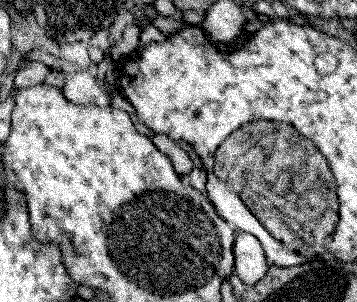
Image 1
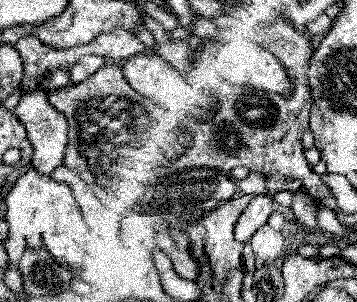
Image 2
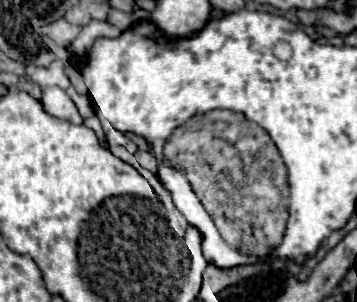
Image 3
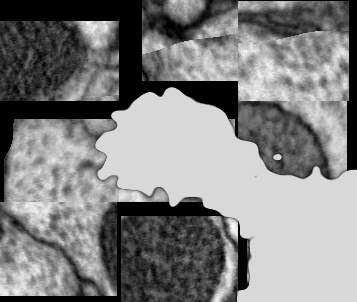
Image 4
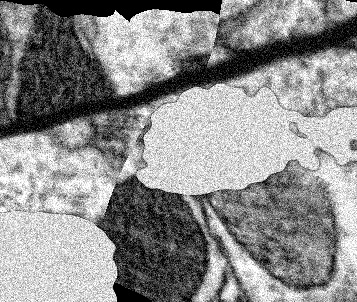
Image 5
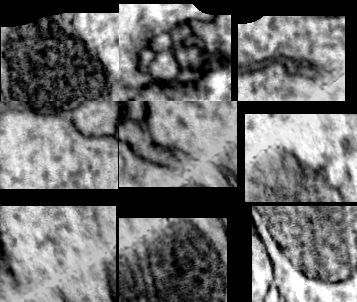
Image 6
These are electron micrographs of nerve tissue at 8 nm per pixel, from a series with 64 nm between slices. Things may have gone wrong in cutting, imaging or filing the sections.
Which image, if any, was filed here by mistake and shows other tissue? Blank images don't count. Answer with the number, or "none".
2

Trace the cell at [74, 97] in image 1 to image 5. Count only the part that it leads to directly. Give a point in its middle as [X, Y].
[74, 132]

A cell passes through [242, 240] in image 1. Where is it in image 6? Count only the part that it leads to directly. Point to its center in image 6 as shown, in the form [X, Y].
[273, 300]

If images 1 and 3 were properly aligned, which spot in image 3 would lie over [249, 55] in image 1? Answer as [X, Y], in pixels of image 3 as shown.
[203, 46]

